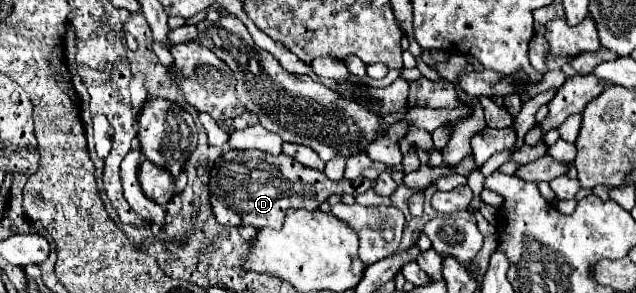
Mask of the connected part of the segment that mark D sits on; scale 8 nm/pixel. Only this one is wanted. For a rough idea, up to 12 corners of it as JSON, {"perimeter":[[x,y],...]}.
{"perimeter":[[226,151],[210,171],[220,225],[280,229],[286,209],[360,195],[292,157]]}

